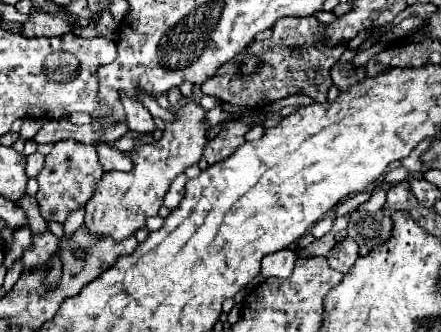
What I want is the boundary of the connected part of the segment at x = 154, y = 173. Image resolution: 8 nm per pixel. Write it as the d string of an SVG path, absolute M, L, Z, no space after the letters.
M188 101L176 111L176 121L166 123L160 141L154 145L134 147L134 169L130 173L104 173L104 181L100 181L96 197L92 197L92 201L86 205L84 227L92 237L112 237L114 241L124 241L138 229L144 229L148 217L158 215L170 183L202 157L206 145L206 129L210 127L204 123L204 115L206 111L198 103Z

